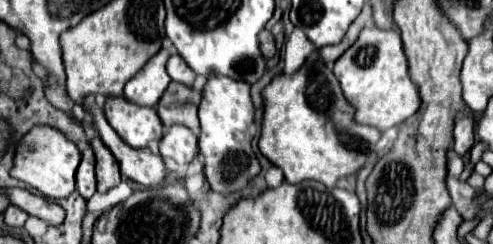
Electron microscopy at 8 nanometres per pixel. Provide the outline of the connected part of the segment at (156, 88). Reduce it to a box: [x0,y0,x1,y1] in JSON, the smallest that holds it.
[124,48,172,106]

